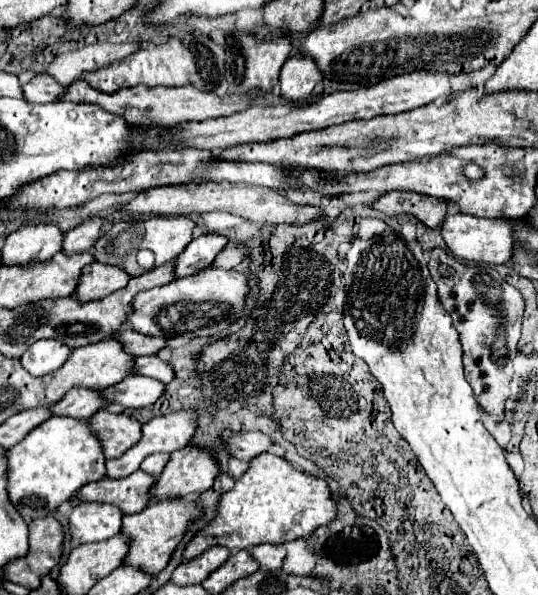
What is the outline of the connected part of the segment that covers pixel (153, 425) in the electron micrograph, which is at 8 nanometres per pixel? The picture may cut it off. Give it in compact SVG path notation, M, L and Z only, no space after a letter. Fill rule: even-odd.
M188 408L188 410L178 410L178 412L170 412L166 416L158 416L158 418L152 418L148 424L142 426L142 440L132 446L132 450L128 450L128 454L116 458L116 460L106 460L106 476L110 478L124 478L132 472L136 472L142 464L142 460L154 452L174 452L174 450L182 450L194 436L196 428L198 428L198 412L194 408Z

